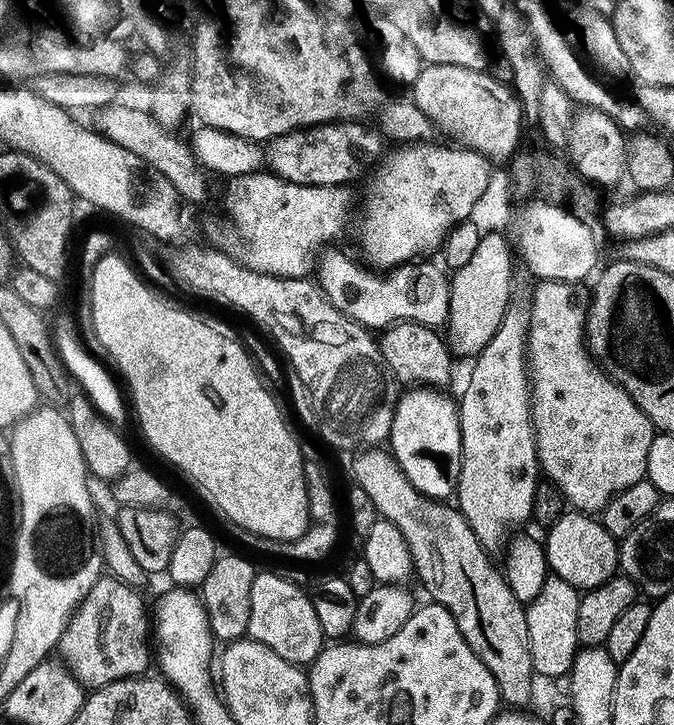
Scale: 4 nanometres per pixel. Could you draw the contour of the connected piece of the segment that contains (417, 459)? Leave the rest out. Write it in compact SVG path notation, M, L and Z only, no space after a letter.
M412 386L408 392L399 397L394 410L394 418L390 426L387 443L392 444L390 455L396 459L397 466L406 474L406 478L423 496L432 500L447 501L456 491L460 480L460 455L462 454L462 438L460 437L460 409L457 401L447 396L447 391L427 386Z

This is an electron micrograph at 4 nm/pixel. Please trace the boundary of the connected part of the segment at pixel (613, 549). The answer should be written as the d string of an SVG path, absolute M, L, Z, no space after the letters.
M565 510L553 524L547 525L548 537L543 537L548 571L579 590L602 586L617 575L620 549L617 537L611 536L595 515Z

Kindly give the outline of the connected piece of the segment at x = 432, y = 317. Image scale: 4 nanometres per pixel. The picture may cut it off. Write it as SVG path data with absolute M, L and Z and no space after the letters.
M324 250L319 253L314 279L338 311L369 330L383 330L391 324L418 322L441 327L449 314L449 286L447 273L428 260L400 264L383 274L363 263L351 260L342 252Z

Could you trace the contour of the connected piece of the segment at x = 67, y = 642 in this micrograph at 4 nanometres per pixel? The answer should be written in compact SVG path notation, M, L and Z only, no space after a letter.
M104 574L94 582L94 586L90 586L86 598L82 598L82 602L68 619L68 625L58 645L58 656L72 677L85 689L95 690L110 682L143 676L149 671L150 612L148 608L144 609L144 600L140 595L137 589L126 586L115 576Z

